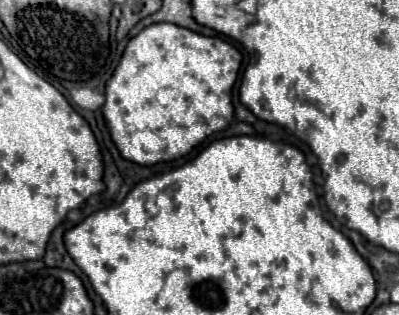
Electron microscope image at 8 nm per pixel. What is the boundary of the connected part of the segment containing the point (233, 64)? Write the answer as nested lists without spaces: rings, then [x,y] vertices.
[[[154,23],[130,39],[120,65],[106,83],[106,103],[102,107],[112,141],[122,157],[138,165],[176,161],[188,155],[212,133],[226,129],[234,119],[232,87],[242,67],[242,53],[220,37],[206,37],[174,23]]]

